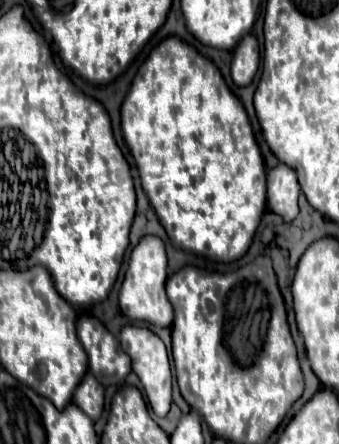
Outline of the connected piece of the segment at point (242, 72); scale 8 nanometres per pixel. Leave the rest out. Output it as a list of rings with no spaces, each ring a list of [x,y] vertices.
[[[244,35],[244,39],[240,39],[240,47],[232,51],[230,73],[232,73],[234,83],[248,85],[258,71],[258,61],[260,61],[260,49],[258,49],[256,37]]]

